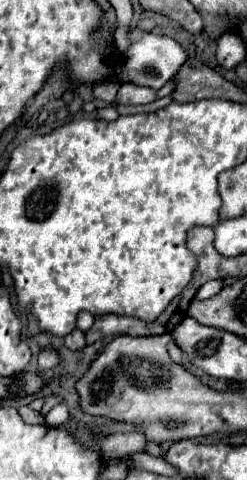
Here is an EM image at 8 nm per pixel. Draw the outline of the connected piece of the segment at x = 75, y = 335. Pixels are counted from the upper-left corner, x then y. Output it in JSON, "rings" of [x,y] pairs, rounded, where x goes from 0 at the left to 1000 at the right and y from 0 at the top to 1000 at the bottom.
{"rings":[[[291,688],[267,704],[259,704],[259,717],[267,717],[267,725],[283,725],[283,729],[332,729],[340,721],[348,721],[348,708],[340,708],[340,692],[332,688]]]}

